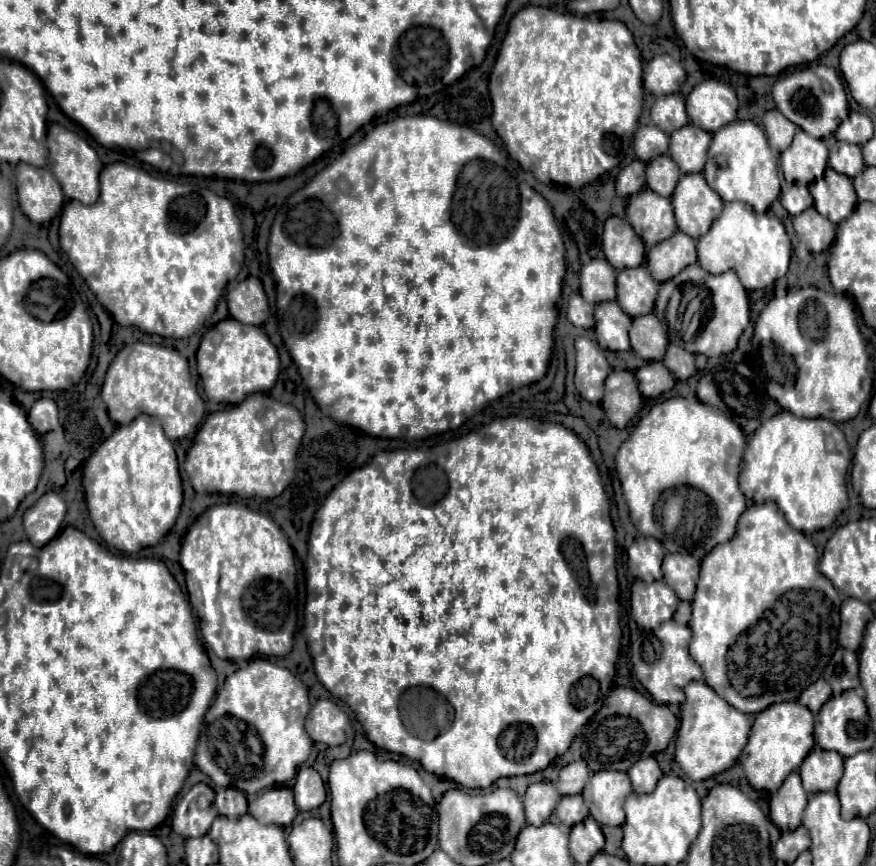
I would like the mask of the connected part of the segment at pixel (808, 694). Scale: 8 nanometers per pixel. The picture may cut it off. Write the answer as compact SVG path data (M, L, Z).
M818 679L816 683L812 683L812 687L808 687L800 695L798 701L816 715L820 711L820 707L830 699L830 695L832 695L832 689L828 687L828 683L824 683L824 679Z

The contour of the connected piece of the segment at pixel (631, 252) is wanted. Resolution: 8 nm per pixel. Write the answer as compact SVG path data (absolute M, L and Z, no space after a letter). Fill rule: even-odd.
M610 217L604 223L602 251L614 269L638 267L644 261L644 243L632 231L632 225L622 217Z

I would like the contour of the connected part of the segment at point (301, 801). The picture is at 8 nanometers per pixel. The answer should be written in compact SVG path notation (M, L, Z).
M302 767L296 775L296 785L294 785L294 797L296 797L296 807L300 811L312 811L318 809L326 801L326 789L324 781L314 771L312 767Z

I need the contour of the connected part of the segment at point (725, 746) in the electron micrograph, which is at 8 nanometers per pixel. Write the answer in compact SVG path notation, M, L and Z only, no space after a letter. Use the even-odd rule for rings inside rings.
M692 681L684 687L686 701L682 703L682 721L676 737L676 763L692 779L702 781L716 773L726 771L738 759L748 741L752 717L736 711L722 697L712 691L704 681Z

